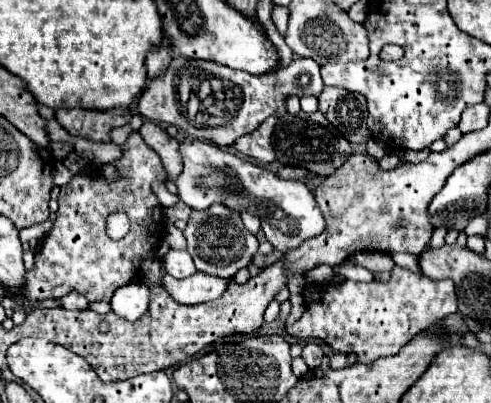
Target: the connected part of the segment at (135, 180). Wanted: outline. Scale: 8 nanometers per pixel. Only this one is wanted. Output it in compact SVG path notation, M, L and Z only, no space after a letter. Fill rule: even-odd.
M137 131L129 135L121 153L123 155L113 161L119 175L117 179L103 181L101 177L75 173L71 181L61 187L57 219L35 255L33 269L25 273L25 283L17 293L21 299L33 303L37 299L65 297L77 291L85 295L89 303L109 303L119 287L141 277L143 259L151 255L163 239L163 207L151 185L155 181L167 181L167 173L157 153L145 145ZM115 211L125 211L131 223L129 233L119 241L107 235L107 217Z

